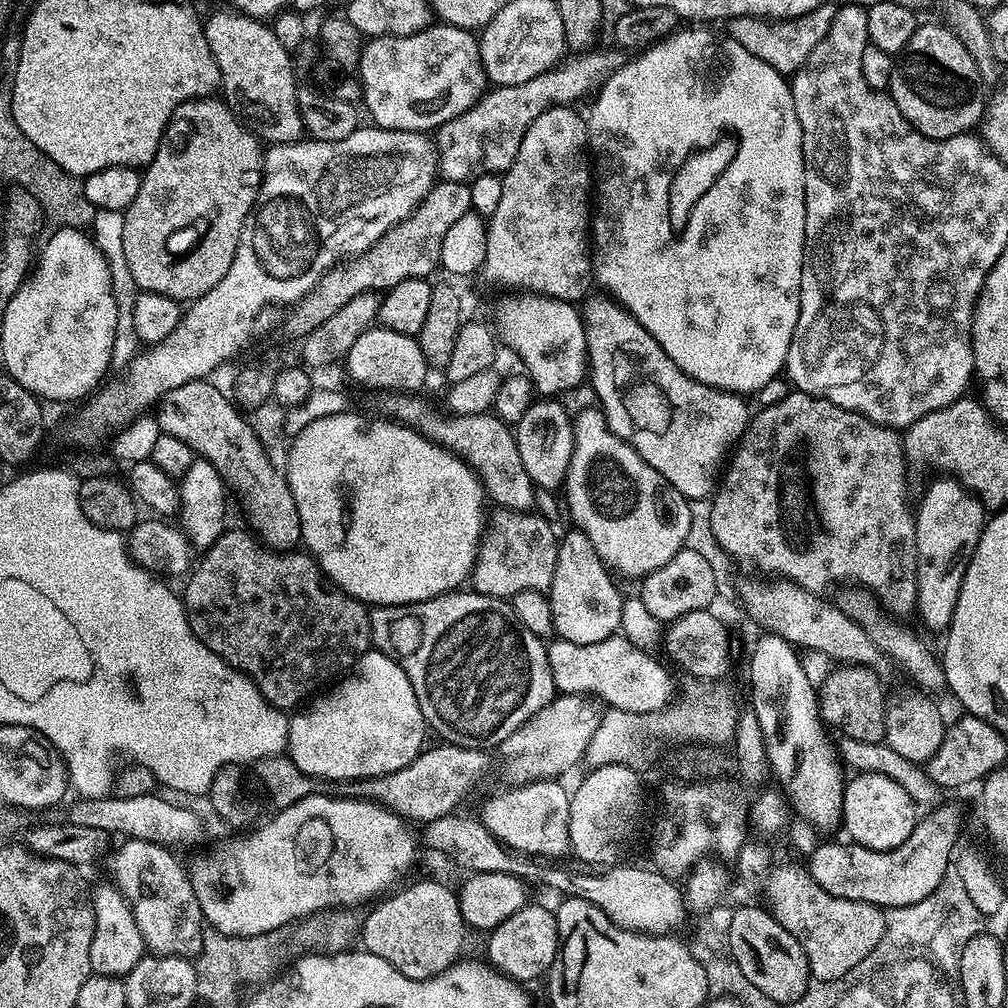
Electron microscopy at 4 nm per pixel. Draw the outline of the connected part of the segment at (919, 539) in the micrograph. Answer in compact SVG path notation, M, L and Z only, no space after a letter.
M955 478L936 480L924 492L924 497L914 508L916 518L916 557L918 558L918 598L916 609L918 617L928 628L943 633L952 621L954 606L958 606L958 594L962 590L962 578L966 578L966 566L970 566L970 558L978 546L978 538L982 538L982 530L986 523L986 509L973 492L968 491Z

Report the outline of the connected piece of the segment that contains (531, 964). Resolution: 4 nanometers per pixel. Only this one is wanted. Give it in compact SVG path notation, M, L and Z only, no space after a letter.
M535 902L524 904L522 910L510 914L506 922L491 929L487 936L487 963L510 980L525 982L524 980L536 980L539 976L541 979L556 963L556 952L560 948L560 939L558 938L556 914L551 907L543 908Z

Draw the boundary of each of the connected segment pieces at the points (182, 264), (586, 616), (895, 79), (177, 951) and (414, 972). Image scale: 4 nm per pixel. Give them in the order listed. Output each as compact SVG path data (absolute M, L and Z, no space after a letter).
M223 99L187 100L176 107L158 142L158 150L154 154L154 158L143 169L140 177L140 189L137 196L134 197L134 202L130 202L130 206L123 211L122 251L126 256L126 266L130 268L130 273L133 274L139 291L166 294L181 302L191 302L202 298L202 294L206 294L206 290L214 290L214 286L218 286L218 282L222 282L222 278L226 278L226 274L230 270L230 262L234 262L234 254L238 250L242 230L248 222L248 217L252 215L253 208L256 207L256 195L260 192L260 185L264 183L265 151L265 145L260 137L237 113L228 107Z
M575 526L559 537L554 562L554 582L546 593L552 611L552 626L561 640L575 644L593 644L617 635L625 597L616 589L613 573L602 562L594 542Z
M921 23L917 27L914 38L910 38L910 42L906 42L904 49L895 57L892 77L887 86L901 114L931 140L945 140L971 133L975 129L972 127L983 121L986 111L986 86L978 74L978 66L974 66L974 58L970 58L970 50L966 50L951 28L940 24Z
M141 840L123 841L120 849L113 851L111 883L130 901L134 922L142 930L145 949L149 953L164 956L199 956L206 931L202 906L194 894L189 869L180 865L175 851L154 842Z
M436 880L407 884L403 885L405 888L401 892L393 891L367 909L362 948L369 957L386 958L386 962L390 962L394 970L406 974L406 978L434 979L461 959L466 925L460 898L453 889L451 892Z

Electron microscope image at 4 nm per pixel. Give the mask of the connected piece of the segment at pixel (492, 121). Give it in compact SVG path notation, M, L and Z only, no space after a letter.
M593 46L586 52L568 54L561 59L559 64L538 74L538 78L530 78L530 82L518 82L518 86L496 86L485 91L470 110L458 114L458 118L450 118L438 130L438 155L440 158L439 175L445 180L462 180L471 182L477 180L482 174L503 174L514 162L518 154L518 146L522 146L522 138L526 138L526 130L542 114L551 108L563 108L575 105L575 100L583 96L591 97L599 92L601 86L610 82L622 66L626 66L630 56L627 51L619 46Z

